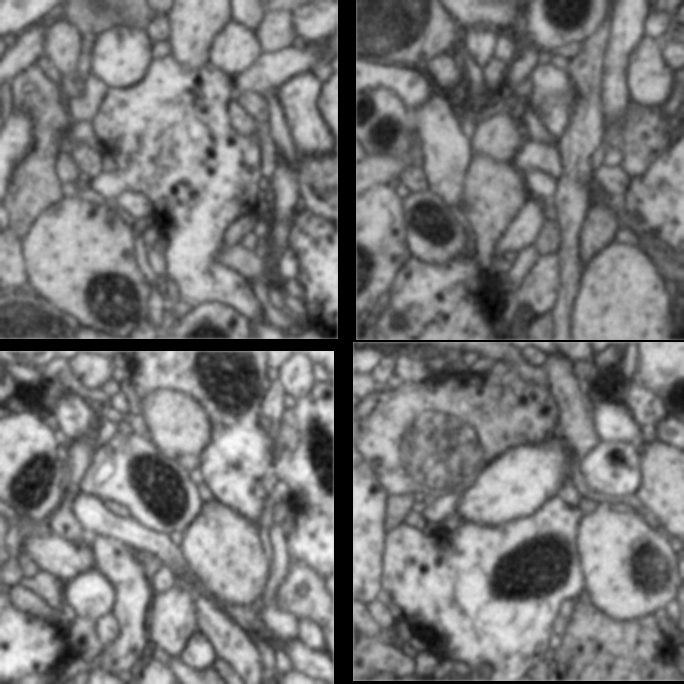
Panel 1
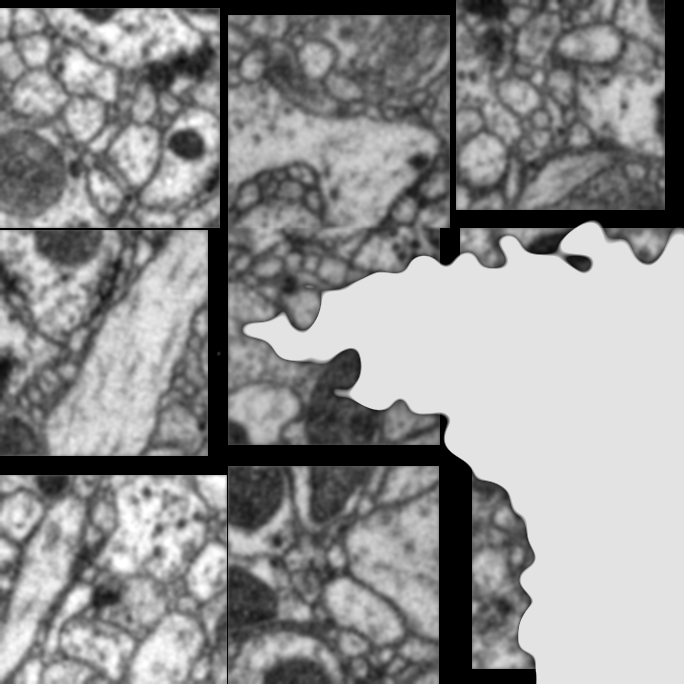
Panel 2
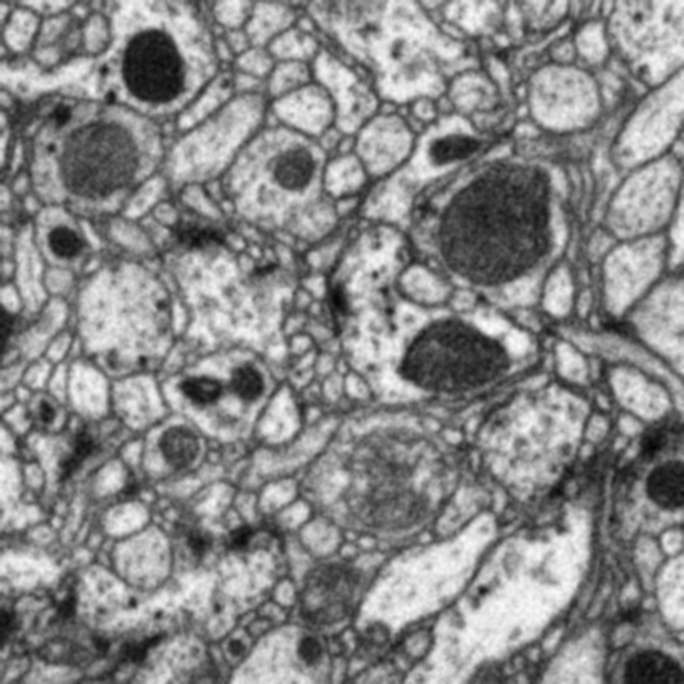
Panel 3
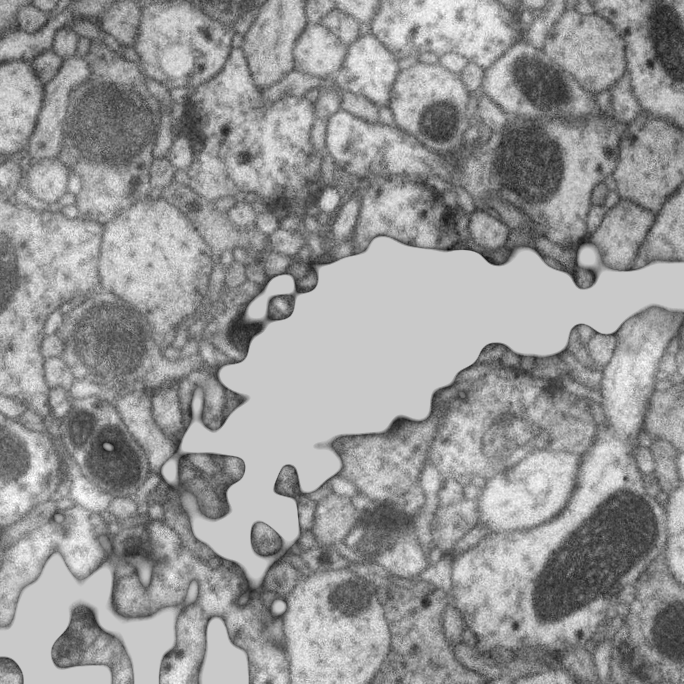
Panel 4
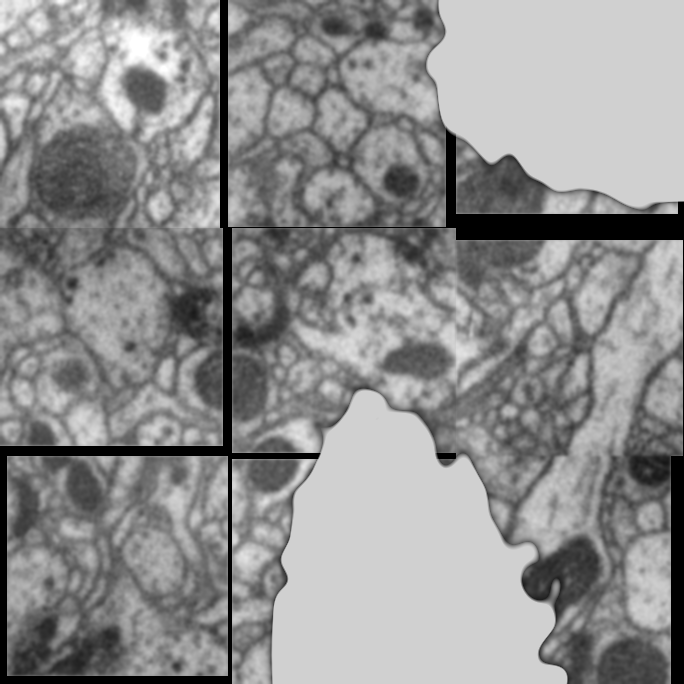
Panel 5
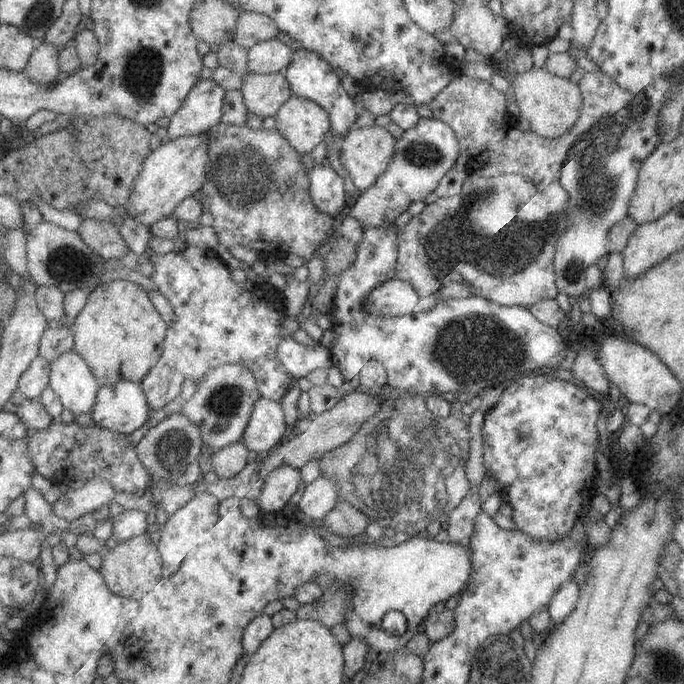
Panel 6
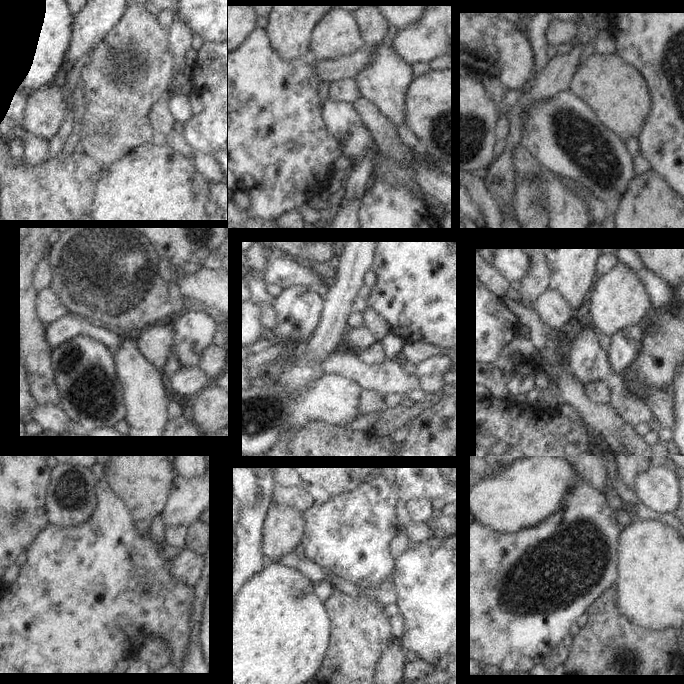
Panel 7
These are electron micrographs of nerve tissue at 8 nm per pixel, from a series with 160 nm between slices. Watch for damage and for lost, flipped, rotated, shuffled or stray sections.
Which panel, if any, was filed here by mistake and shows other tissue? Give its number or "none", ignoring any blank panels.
none

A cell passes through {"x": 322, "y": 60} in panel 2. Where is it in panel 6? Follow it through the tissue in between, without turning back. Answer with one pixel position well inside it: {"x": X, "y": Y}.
{"x": 320, "y": 497}

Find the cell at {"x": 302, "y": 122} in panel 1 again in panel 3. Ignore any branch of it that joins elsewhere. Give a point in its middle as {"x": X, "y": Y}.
{"x": 355, "y": 102}

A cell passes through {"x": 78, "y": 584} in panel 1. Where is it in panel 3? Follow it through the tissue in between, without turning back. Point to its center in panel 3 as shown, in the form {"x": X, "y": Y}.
{"x": 417, "y": 282}

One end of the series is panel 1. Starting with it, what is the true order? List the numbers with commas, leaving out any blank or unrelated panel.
1, 7, 4, 5, 3, 6, 2

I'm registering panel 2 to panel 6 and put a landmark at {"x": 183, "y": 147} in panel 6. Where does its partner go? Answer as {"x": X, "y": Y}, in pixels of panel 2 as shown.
{"x": 193, "y": 610}

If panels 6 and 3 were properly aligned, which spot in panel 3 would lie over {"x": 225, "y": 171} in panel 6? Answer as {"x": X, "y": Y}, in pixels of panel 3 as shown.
{"x": 236, "y": 160}

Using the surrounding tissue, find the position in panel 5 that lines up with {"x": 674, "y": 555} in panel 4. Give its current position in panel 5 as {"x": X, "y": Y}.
{"x": 622, "y": 601}

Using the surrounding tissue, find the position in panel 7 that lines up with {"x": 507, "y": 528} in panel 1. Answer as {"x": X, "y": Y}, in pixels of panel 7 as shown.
{"x": 536, "y": 527}

